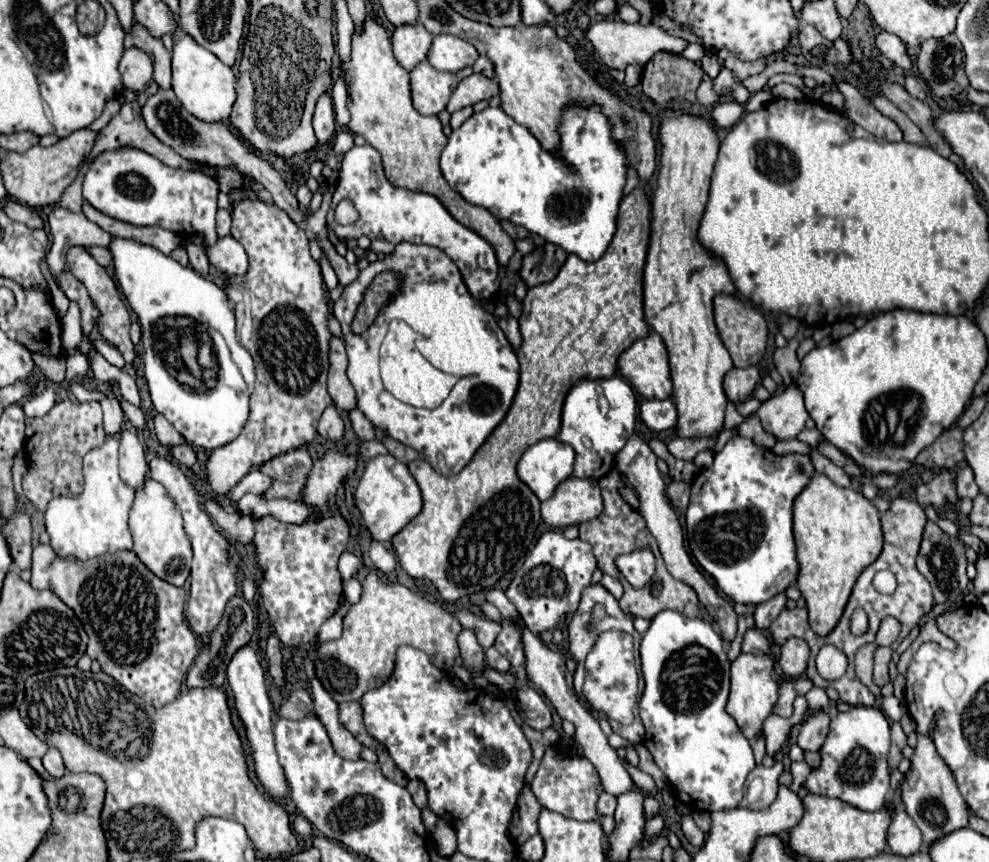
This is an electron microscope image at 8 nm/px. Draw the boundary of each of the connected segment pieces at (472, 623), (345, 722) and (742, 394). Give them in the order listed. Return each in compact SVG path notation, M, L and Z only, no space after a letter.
M457 612L455 616L459 618L459 622L461 622L463 628L469 628L469 630L473 630L473 632L477 634L479 644L481 644L485 650L493 646L497 634L501 632L501 626L499 626L497 622L487 620L487 618L481 618L481 616L475 616L475 614L471 614L471 612Z
M358 701L343 702L343 704L338 705L339 711L339 722L343 728L347 728L363 746L369 746L373 748L379 756L383 756L383 746L371 738L365 730L365 725L363 723L363 710L361 704Z
M755 366L733 368L733 370L729 370L725 374L723 388L725 388L727 398L733 404L741 404L741 402L745 402L745 400L751 398L757 382L759 382L759 370Z

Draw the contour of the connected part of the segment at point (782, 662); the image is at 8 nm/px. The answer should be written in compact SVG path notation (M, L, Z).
M789 638L781 646L781 656L779 656L779 668L787 678L799 678L807 670L807 660L809 660L809 646L805 640L799 638Z

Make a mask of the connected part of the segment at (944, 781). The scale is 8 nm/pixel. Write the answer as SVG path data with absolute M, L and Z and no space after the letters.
M917 734L917 748L911 756L911 768L905 774L905 780L901 782L901 800L907 808L907 814L915 820L917 828L921 830L925 846L931 844L935 836L943 836L943 832L953 832L955 828L967 826L969 808L963 796L959 794L955 776L945 764L945 760L937 754L933 740L925 734Z

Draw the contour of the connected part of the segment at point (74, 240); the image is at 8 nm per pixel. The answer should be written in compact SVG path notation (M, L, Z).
M57 208L47 218L53 244L47 254L49 272L59 285L59 275L65 268L65 256L71 246L105 246L111 242L111 236L103 232L97 224L89 222L83 212L71 212L67 208Z

